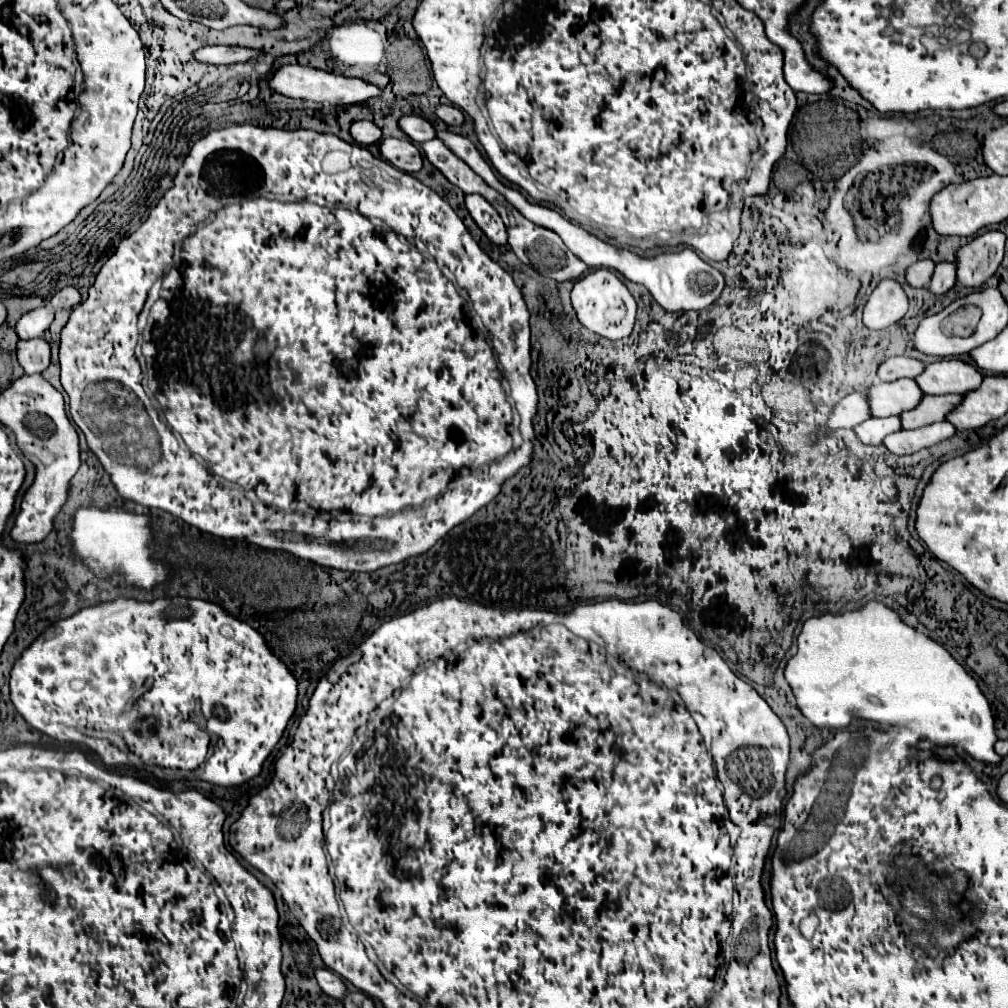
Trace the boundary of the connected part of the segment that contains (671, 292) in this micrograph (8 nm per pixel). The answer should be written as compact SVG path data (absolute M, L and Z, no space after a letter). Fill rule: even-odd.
M438 132L438 138L444 140L444 144L446 144L458 158L462 158L466 164L474 166L474 172L476 172L478 176L482 176L492 188L496 188L510 204L516 204L528 220L532 220L532 222L536 222L536 224L540 224L540 226L544 226L544 228L554 230L554 232L564 240L564 244L566 244L580 260L584 260L588 266L614 268L614 270L618 270L620 274L624 274L628 280L646 286L646 288L650 290L652 298L654 298L662 308L666 308L666 310L670 310L670 312L676 312L676 310L704 310L704 308L708 308L708 306L720 296L720 292L722 292L722 288L724 288L724 276L722 276L716 268L712 268L708 262L704 262L692 248L684 248L684 250L680 250L680 252L662 252L662 254L658 254L658 256L644 258L644 256L638 256L638 254L634 254L634 252L630 252L630 250L624 250L624 248L620 248L620 246L616 246L616 244L608 244L608 242L600 240L598 236L586 232L586 230L580 228L578 224L566 220L566 216L562 216L558 210L548 208L548 206L542 206L542 204L538 204L538 202L530 202L520 190L502 184L502 182L496 178L496 174L494 174L494 170L490 168L490 164L488 164L488 162L484 160L484 156L480 154L480 150L478 150L468 138L464 138L464 136L460 136L460 134L454 134L454 132Z

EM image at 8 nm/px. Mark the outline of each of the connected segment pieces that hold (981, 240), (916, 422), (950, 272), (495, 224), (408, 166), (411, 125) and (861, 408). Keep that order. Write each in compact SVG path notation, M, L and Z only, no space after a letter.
M1000 230L980 234L958 250L958 284L980 288L1000 266L1004 258L1006 236Z
M942 394L942 396L924 396L918 408L902 412L902 428L912 430L912 428L922 428L930 426L934 422L942 422L958 404L962 402L962 396L958 394Z
M938 262L932 282L930 282L930 290L934 294L944 294L946 290L950 290L956 284L956 262Z
M478 194L466 196L466 208L470 216L476 220L476 224L482 228L482 232L494 242L494 244L506 244L506 226L502 224L502 218L498 216L498 210Z
M384 138L380 144L382 158L388 160L392 166L404 170L404 172L418 172L422 168L422 154L410 140L396 140L396 138Z
M404 116L400 118L400 128L402 132L406 132L414 142L426 142L426 140L434 140L436 138L436 128L420 118L420 116Z
M852 392L836 404L828 424L822 428L822 434L828 434L830 430L836 428L854 428L868 418L870 408L866 408L866 396L862 396L862 392Z

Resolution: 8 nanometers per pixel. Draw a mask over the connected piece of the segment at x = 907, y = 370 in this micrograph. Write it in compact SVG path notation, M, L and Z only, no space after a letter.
M894 356L894 358L888 358L878 368L878 378L882 382L894 382L898 378L916 378L918 372L922 372L922 368L926 368L922 360L916 360L910 356Z

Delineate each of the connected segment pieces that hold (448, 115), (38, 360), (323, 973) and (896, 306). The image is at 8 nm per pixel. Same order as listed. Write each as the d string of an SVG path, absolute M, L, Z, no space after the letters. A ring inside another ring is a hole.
M438 106L436 114L448 126L462 126L464 124L464 112L460 108L456 108L456 106Z
M44 338L20 340L18 342L18 362L26 374L44 372L50 364L50 344Z
M316 970L316 980L320 984L320 988L324 990L324 994L336 998L336 1000L344 1000L346 996L346 984L340 980L340 976L336 976L332 970Z
M884 278L864 306L864 324L872 330L898 322L908 310L908 296L898 280Z

